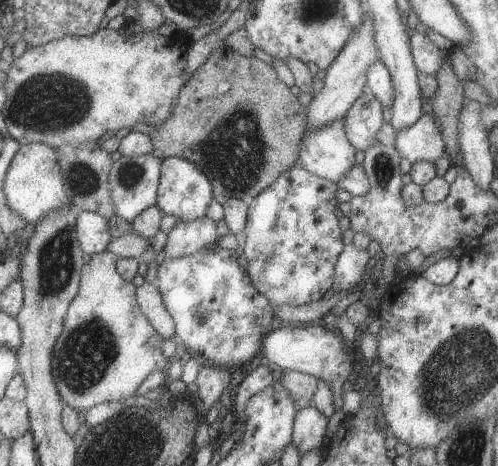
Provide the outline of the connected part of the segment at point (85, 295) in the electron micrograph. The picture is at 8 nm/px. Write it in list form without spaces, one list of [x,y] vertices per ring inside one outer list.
[[[105,250],[83,264],[78,292],[51,350],[51,377],[59,397],[81,415],[92,406],[133,397],[147,375],[169,365],[161,352],[164,339],[140,312],[135,287],[119,276],[116,260]]]

